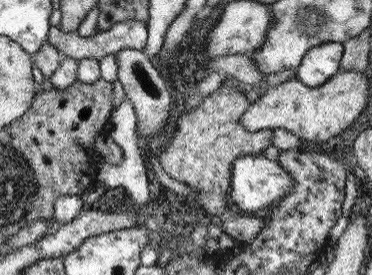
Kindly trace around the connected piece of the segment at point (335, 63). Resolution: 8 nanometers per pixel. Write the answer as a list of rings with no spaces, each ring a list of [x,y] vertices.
[[[324,42],[314,46],[306,52],[302,62],[296,68],[296,80],[306,84],[308,88],[322,86],[324,82],[330,82],[334,74],[342,68],[342,54],[344,46],[342,42]]]

